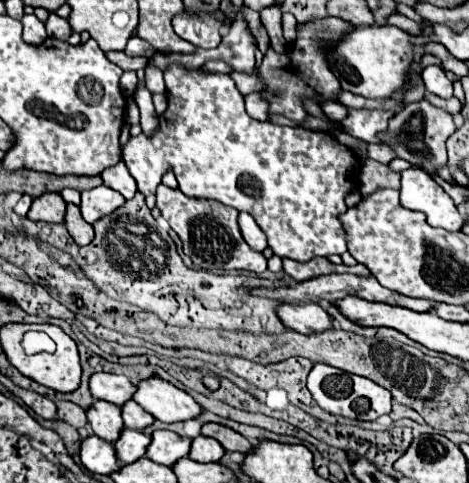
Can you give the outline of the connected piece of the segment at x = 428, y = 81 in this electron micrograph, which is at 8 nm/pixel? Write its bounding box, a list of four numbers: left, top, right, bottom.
[423,65,453,99]

